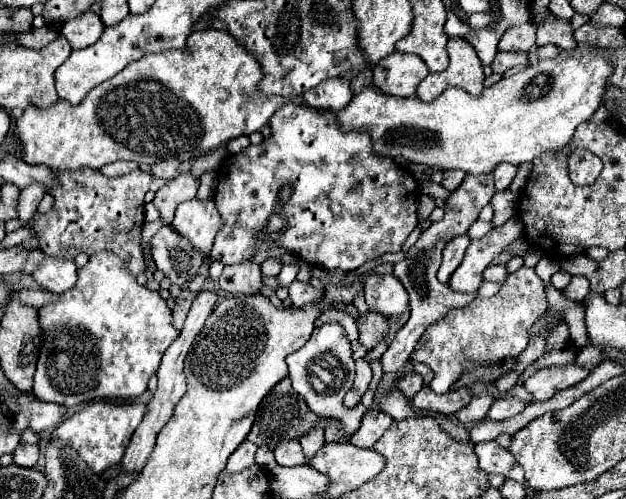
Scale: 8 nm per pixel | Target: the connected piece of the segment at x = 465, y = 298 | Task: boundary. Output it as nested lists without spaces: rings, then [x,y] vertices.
[[[483,173],[483,175],[467,175],[465,181],[451,193],[451,197],[445,201],[445,217],[437,223],[433,223],[427,231],[423,231],[417,239],[417,243],[405,253],[405,259],[393,265],[393,273],[395,277],[403,283],[403,287],[409,293],[409,307],[411,307],[411,317],[409,321],[399,329],[399,333],[395,335],[393,343],[389,345],[389,349],[383,353],[381,363],[383,363],[383,379],[377,387],[377,397],[383,397],[387,391],[391,391],[393,381],[403,373],[401,369],[407,365],[409,355],[415,347],[415,343],[421,339],[423,331],[427,329],[427,325],[431,325],[433,321],[441,319],[451,307],[463,307],[467,303],[471,303],[475,299],[475,293],[457,293],[453,291],[449,285],[439,283],[437,281],[437,269],[441,265],[441,251],[443,247],[459,237],[465,235],[467,229],[479,219],[479,211],[491,201],[491,197],[495,195],[495,185],[493,185],[493,173]]]

